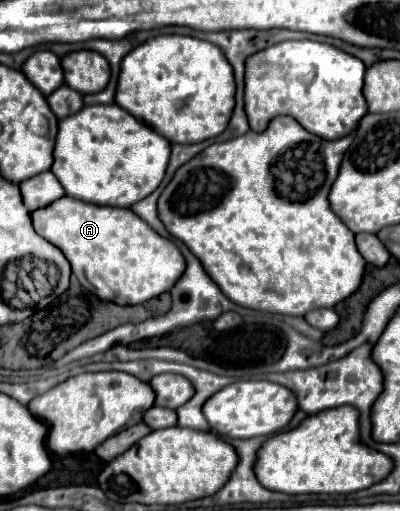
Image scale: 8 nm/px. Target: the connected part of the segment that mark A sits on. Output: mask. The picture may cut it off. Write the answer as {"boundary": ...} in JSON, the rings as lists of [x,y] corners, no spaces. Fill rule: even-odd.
{"boundary":[[[66,195],[34,211],[32,225],[38,235],[64,253],[82,287],[116,305],[146,303],[170,291],[186,267],[180,249],[152,231],[132,209],[88,205]]]}

